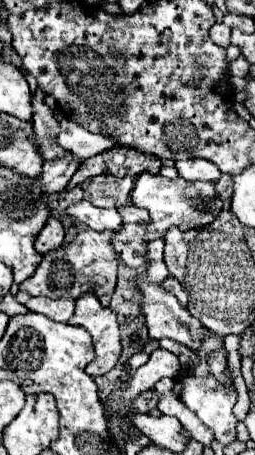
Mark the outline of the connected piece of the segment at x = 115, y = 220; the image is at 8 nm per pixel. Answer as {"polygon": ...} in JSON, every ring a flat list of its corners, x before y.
{"polygon":[[82,200,78,204,72,204,66,208,66,214,78,218,80,222,84,222,86,226,90,226,92,230,118,230,122,226,122,216,118,214,118,210,106,210,106,208,96,208,94,204,90,204,88,200]]}

